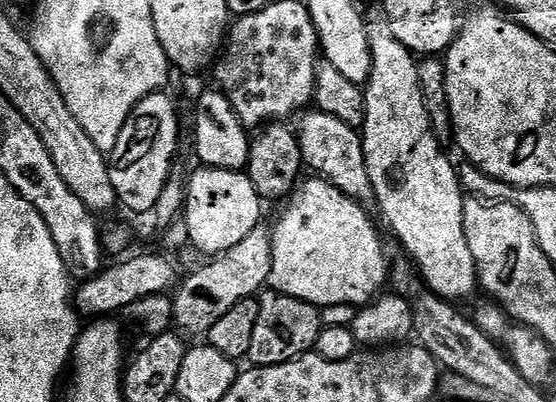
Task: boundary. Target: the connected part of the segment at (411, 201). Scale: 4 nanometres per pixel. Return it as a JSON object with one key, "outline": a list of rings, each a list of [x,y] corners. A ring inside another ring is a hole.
{"outline":[[[370,19],[368,34],[371,62],[370,74],[365,89],[365,126],[363,139],[367,174],[377,195],[376,207],[381,208],[391,231],[406,248],[408,259],[412,260],[420,279],[429,291],[450,302],[461,302],[473,291],[478,291],[477,263],[467,246],[467,234],[463,230],[463,206],[467,196],[461,187],[458,169],[453,168],[449,156],[444,152],[442,141],[433,133],[433,127],[423,102],[423,90],[419,86],[418,57],[412,48],[395,31],[388,19]]]}

